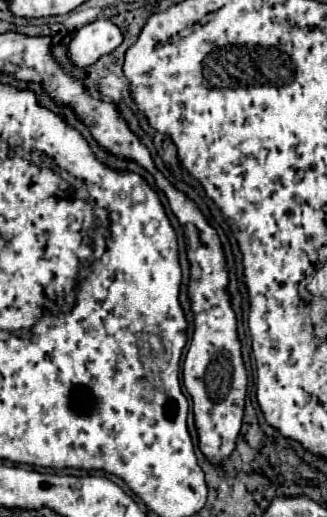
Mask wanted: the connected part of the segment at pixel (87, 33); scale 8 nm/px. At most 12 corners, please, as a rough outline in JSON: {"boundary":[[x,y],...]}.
{"boundary":[[110,19],[84,25],[70,57],[88,67],[112,53],[124,35]]}

